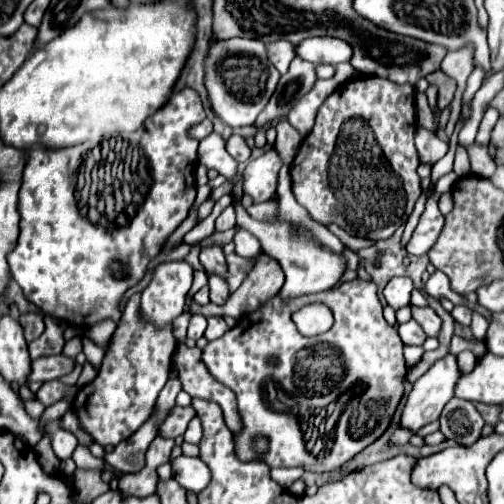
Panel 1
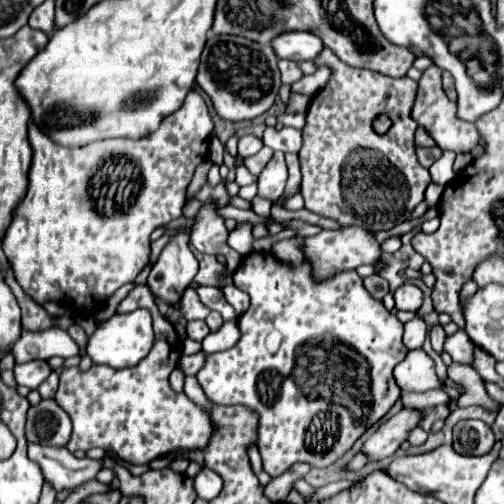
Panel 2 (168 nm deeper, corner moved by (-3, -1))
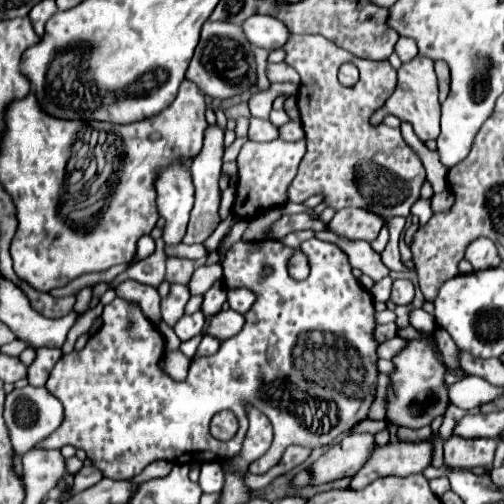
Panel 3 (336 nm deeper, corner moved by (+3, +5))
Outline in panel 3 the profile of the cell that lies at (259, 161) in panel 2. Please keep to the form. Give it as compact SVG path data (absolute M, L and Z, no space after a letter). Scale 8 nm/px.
M288 122L280 126L280 136L286 142L296 142L304 136L304 130L302 130L302 124L300 122Z

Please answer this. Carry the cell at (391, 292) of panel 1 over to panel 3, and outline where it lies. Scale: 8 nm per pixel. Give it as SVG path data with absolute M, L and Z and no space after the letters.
M396 280L392 286L390 300L394 304L410 304L414 298L414 286L410 280Z

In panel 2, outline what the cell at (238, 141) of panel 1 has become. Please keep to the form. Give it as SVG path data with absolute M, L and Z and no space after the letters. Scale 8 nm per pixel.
M250 134L248 136L242 136L238 140L238 156L242 156L242 158L254 156L262 146L264 146L262 140L258 140L256 136L250 136Z

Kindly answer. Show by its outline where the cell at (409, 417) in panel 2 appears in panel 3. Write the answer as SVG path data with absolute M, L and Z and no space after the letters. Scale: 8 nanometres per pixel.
M372 434L344 436L308 466L312 474L310 484L320 486L320 484L334 482L338 478L354 476L362 468L362 462L370 456L372 448L374 448Z

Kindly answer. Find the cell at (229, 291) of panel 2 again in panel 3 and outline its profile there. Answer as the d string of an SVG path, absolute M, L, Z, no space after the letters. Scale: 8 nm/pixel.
M236 288L236 290L228 290L228 304L232 310L240 312L240 314L246 314L252 304L256 302L256 294L248 288Z

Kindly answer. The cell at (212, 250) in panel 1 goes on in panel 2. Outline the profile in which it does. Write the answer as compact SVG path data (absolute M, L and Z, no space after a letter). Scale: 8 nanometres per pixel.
M204 204L200 214L196 216L190 242L198 252L212 254L212 256L224 256L226 266L230 270L236 270L242 260L242 256L228 246L228 230L224 226L224 220L216 214L216 206L212 204Z

